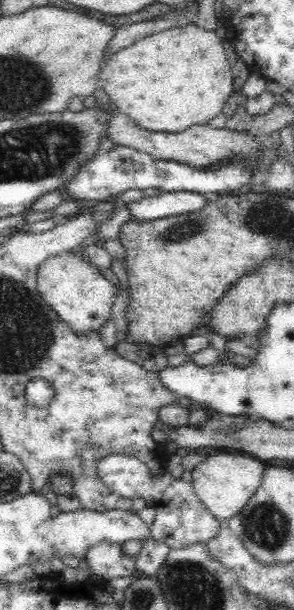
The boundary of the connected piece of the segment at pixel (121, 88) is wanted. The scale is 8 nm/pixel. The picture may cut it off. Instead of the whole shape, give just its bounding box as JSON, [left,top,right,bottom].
[99,24,234,133]

